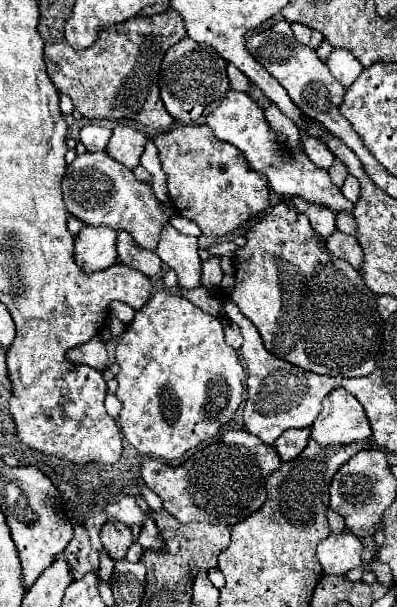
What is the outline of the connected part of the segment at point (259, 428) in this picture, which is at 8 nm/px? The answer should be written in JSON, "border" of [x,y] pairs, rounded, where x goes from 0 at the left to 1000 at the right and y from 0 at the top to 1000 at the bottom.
{"border":[[[574,489],[564,493],[564,506],[569,506],[564,516],[574,519],[574,526],[605,539],[610,555],[615,555],[615,568],[610,568],[605,582],[610,582],[610,591],[615,591],[620,608],[625,608],[625,624],[620,624],[625,661],[620,661],[620,671],[610,680],[620,710],[640,713],[665,730],[685,733],[700,723],[700,717],[720,707],[781,703],[811,674],[811,657],[836,641],[861,634],[861,621],[781,614],[781,611],[766,611],[725,595],[690,588],[660,568],[660,558],[655,558],[645,539],[599,512],[599,506]]]}

